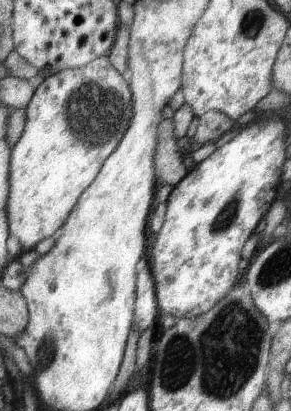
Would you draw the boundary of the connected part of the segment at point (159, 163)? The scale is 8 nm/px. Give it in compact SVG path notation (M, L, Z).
M174 120L160 121L159 128L159 145L156 146L156 170L159 171L160 180L164 184L176 186L186 174L188 168L184 166L182 154L178 152L177 142L174 134Z

